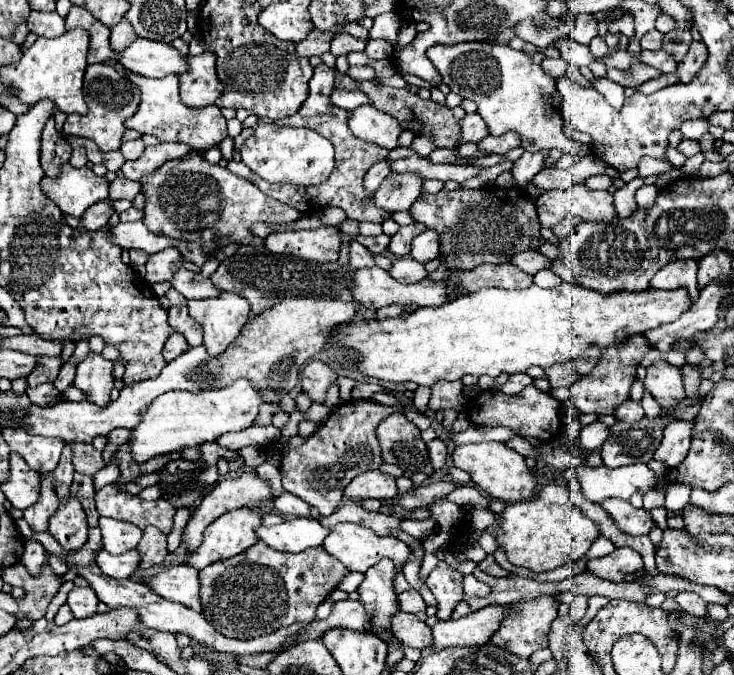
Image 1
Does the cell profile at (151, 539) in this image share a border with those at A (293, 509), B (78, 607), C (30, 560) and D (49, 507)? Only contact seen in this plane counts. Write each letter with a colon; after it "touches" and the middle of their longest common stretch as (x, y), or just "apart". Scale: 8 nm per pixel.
A: apart
B: apart
C: apart
D: apart

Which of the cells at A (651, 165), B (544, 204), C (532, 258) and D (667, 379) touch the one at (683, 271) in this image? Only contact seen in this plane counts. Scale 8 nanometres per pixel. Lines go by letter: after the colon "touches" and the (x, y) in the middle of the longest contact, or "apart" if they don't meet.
A: apart
B: apart
C: apart
D: apart

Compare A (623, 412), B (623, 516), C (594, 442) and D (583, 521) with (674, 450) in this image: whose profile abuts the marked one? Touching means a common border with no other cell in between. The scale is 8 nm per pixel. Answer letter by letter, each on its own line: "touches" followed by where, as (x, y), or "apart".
A: apart
B: apart
C: apart
D: apart

